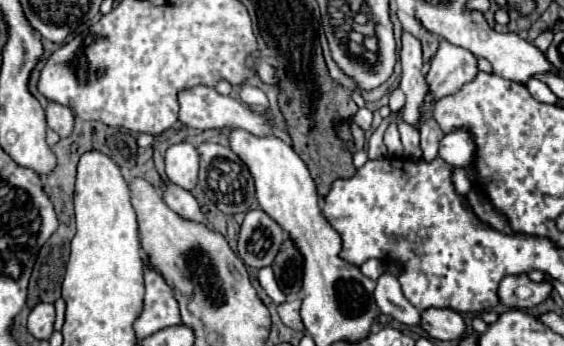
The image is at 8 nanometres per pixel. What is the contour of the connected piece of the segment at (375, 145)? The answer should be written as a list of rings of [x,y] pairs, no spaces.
[[[393,115],[384,118],[380,127],[372,133],[372,137],[368,141],[368,159],[384,159],[386,157],[386,145],[384,145],[383,136],[384,131],[393,121],[397,121],[397,118]]]

